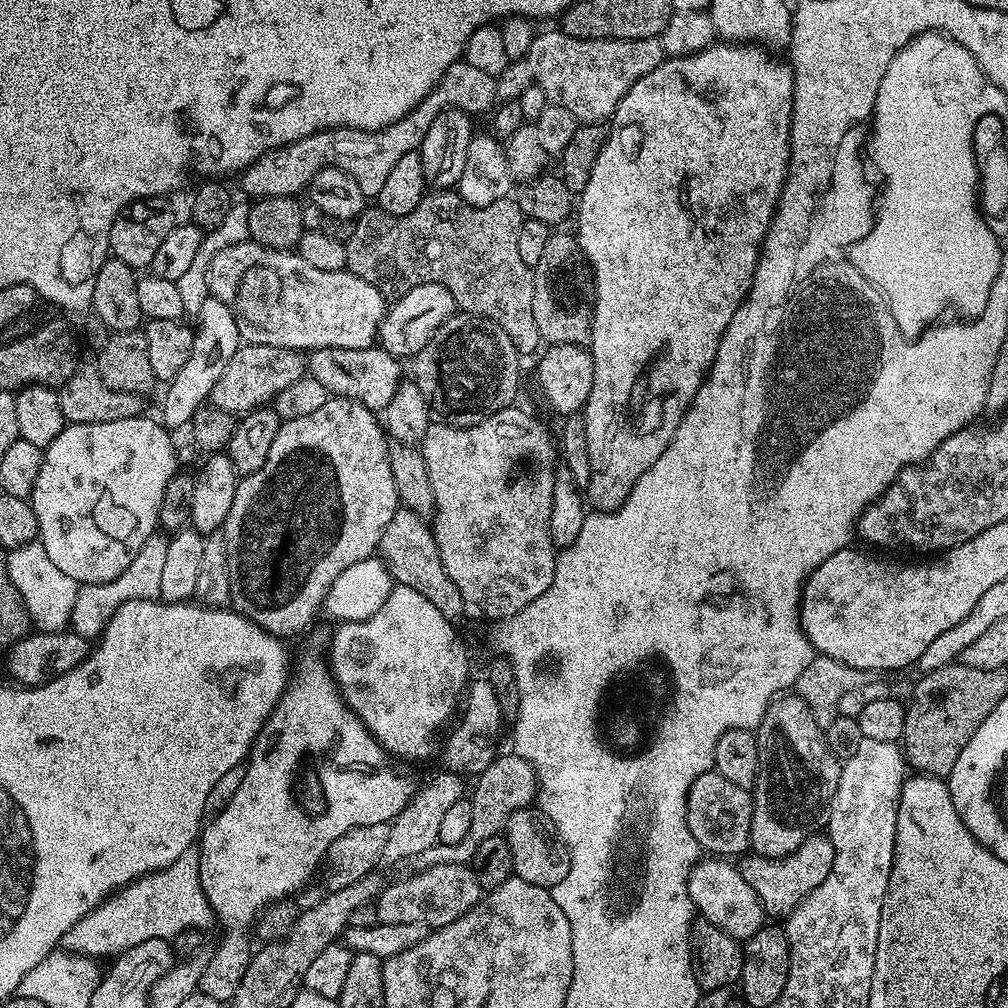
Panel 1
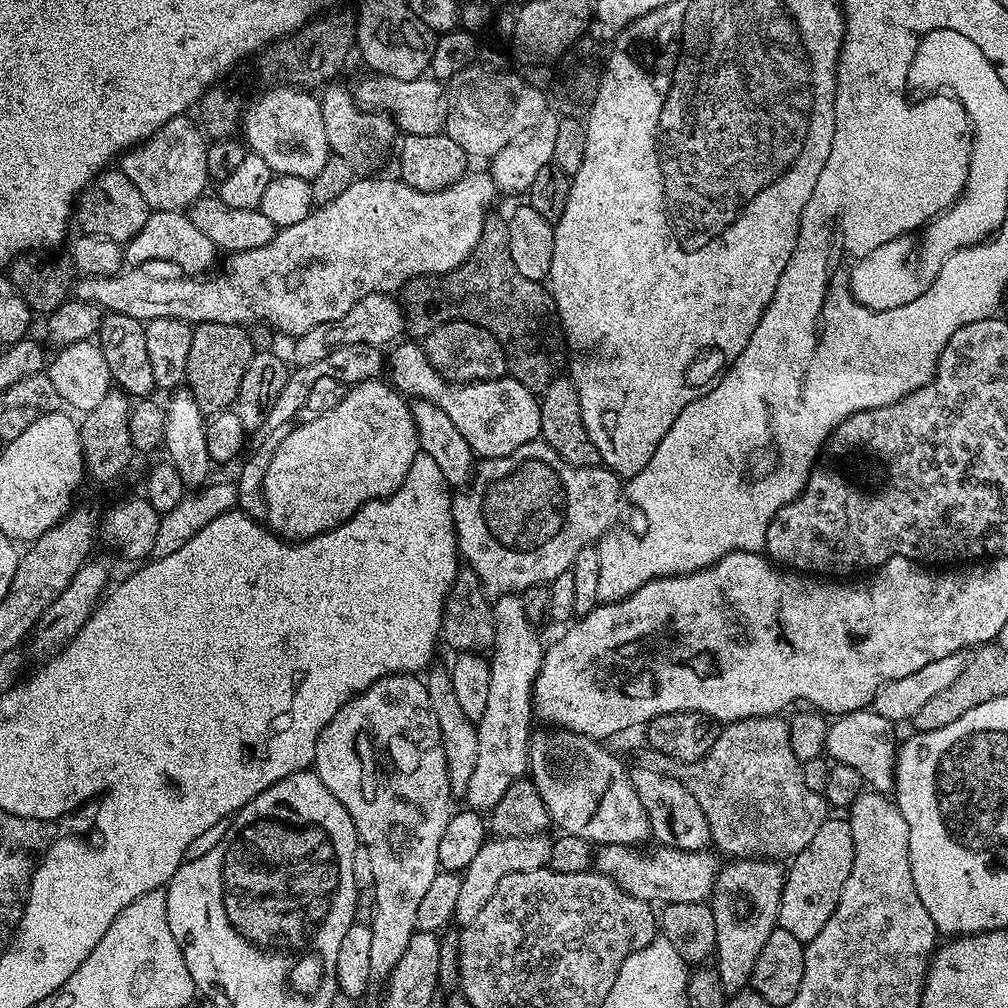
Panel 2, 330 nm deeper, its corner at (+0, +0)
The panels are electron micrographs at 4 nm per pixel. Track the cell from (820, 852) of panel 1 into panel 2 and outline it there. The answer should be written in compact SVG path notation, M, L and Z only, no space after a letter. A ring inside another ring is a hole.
M829 818L818 826L810 846L791 857L787 865L780 899L779 927L799 940L813 940L818 930L830 922L830 914L834 914L834 906L838 906L838 898L842 898L842 886L846 886L846 878L850 878L850 866L854 866L854 838L847 819Z

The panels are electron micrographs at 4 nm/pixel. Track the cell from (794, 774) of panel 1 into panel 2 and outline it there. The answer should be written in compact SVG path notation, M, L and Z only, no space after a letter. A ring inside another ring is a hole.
M755 858L733 859L717 872L710 907L716 935L714 967L725 993L742 992L751 985L754 962L758 962L766 938L778 926L785 875L785 869L777 861Z

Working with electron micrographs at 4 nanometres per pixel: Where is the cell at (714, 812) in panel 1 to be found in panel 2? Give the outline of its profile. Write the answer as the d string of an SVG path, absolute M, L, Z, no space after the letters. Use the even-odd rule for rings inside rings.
M643 766L631 769L630 779L634 794L638 794L638 802L642 802L642 810L646 810L646 818L652 831L651 839L656 840L657 845L677 848L683 852L703 852L712 844L706 814L702 814L702 806L698 806L694 794L690 794L690 790L682 786L682 782Z

